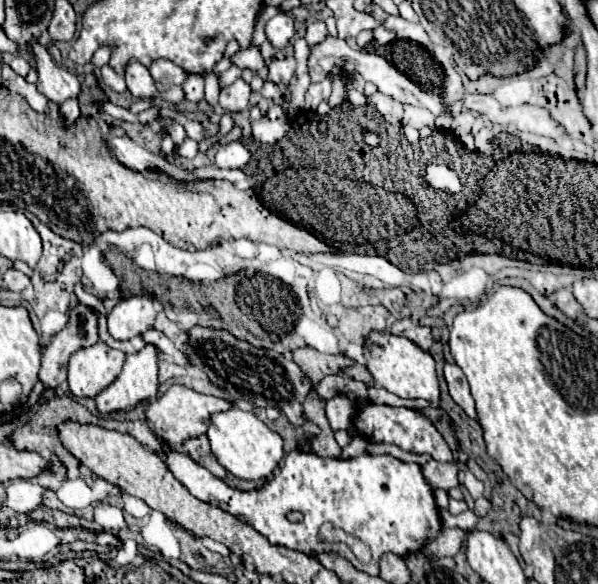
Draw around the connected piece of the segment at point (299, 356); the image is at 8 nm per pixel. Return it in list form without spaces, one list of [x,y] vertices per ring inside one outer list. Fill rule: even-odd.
[[[300,347],[294,349],[294,363],[308,375],[310,381],[316,383],[324,375],[338,373],[346,365],[352,365],[354,362],[344,355],[328,355],[328,353],[320,353],[314,347]]]

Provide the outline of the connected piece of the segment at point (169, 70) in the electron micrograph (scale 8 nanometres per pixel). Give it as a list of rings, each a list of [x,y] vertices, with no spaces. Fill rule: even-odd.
[[[156,59],[150,65],[150,75],[156,83],[160,99],[170,103],[180,103],[184,99],[184,91],[182,91],[182,83],[186,79],[184,69],[180,69],[168,59]]]

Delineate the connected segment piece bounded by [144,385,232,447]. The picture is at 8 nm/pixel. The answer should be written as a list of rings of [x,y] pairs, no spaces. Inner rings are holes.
[[[172,385],[162,397],[150,401],[144,413],[146,413],[146,421],[152,425],[152,431],[156,437],[164,439],[172,447],[180,447],[186,439],[206,433],[212,413],[220,413],[220,411],[226,411],[230,407],[232,407],[232,403],[226,399],[202,395],[202,393],[190,391],[184,385]]]

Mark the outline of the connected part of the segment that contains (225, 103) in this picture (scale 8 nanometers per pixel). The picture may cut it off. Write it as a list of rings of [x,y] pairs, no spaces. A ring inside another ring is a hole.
[[[238,77],[232,85],[228,85],[228,87],[222,87],[220,89],[220,107],[224,109],[224,111],[228,111],[228,113],[236,113],[236,111],[242,111],[242,109],[246,109],[250,103],[250,93],[252,93],[252,89],[250,89],[250,85],[242,79],[242,77]]]

